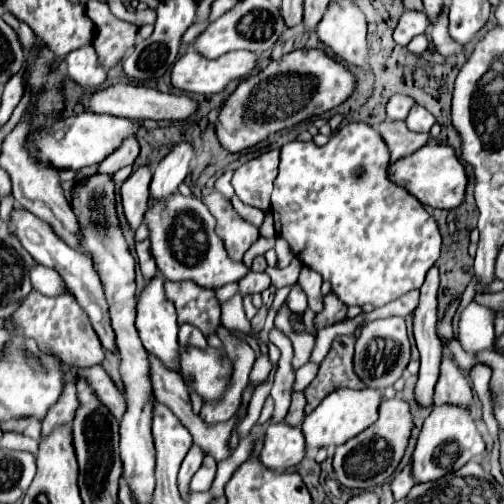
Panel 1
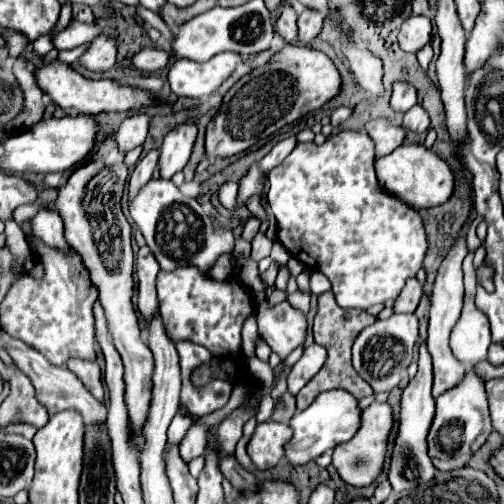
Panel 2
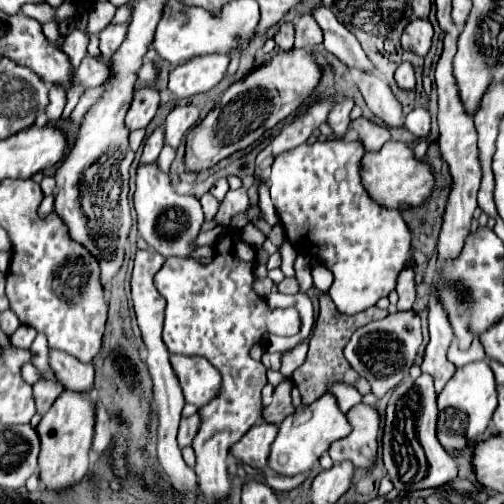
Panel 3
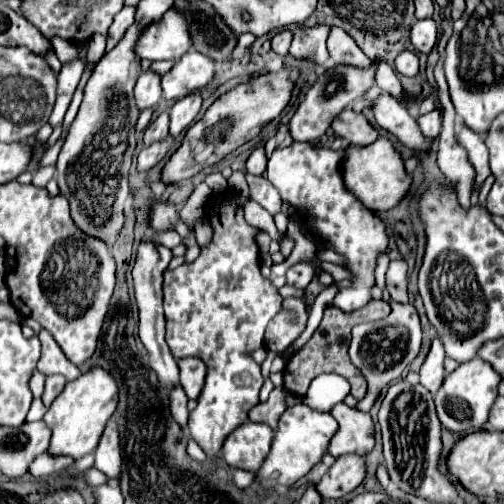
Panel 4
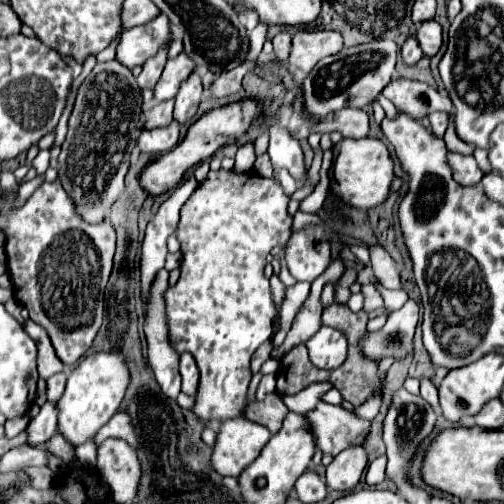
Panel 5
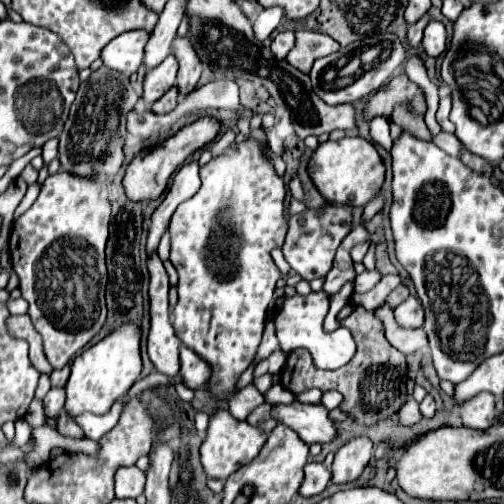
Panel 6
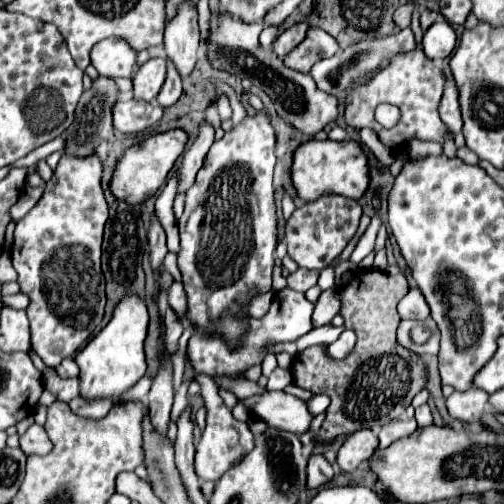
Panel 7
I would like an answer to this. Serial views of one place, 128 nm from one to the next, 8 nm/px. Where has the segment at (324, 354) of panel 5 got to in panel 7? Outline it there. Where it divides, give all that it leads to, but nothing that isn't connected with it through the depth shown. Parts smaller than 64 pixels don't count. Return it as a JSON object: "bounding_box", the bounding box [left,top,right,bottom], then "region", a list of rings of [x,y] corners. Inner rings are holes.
{"bounding_box":[188,288,356,376],"region":[[[282,288],[274,294],[270,310],[262,316],[262,318],[252,318],[252,316],[244,316],[242,320],[246,322],[246,330],[242,336],[242,344],[236,344],[236,348],[228,348],[228,344],[224,342],[224,336],[216,336],[216,334],[204,334],[204,332],[196,332],[190,342],[188,342],[188,356],[192,360],[192,366],[196,372],[204,372],[208,376],[220,376],[220,374],[242,374],[244,370],[248,370],[254,364],[262,364],[264,356],[266,356],[266,346],[268,344],[280,344],[280,342],[292,342],[296,338],[300,338],[302,334],[312,330],[312,310],[314,304],[310,300],[306,300],[304,294],[294,292],[292,288]],[[344,330],[342,336],[328,346],[328,356],[332,356],[334,360],[340,360],[340,358],[348,356],[348,352],[352,352],[352,348],[354,348],[354,342],[356,342],[354,332],[352,330]]]}

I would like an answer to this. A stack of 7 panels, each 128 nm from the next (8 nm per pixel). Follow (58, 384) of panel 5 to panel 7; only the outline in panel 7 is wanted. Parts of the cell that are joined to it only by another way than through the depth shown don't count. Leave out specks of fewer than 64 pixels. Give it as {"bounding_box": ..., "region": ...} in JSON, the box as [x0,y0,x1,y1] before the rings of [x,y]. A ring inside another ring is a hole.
{"bounding_box":[56,358,80,378],"region":[[[64,358],[62,364],[60,364],[56,370],[58,370],[58,374],[60,374],[62,378],[74,378],[74,376],[80,372],[74,358]]]}

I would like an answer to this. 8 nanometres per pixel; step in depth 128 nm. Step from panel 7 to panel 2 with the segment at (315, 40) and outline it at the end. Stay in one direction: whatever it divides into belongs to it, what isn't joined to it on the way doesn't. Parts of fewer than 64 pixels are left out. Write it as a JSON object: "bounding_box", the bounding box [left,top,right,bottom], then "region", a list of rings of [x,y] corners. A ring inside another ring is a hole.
{"bounding_box":[298,10,322,44],"region":[[[302,10],[298,16],[298,42],[310,44],[322,30],[322,16],[312,10]]]}

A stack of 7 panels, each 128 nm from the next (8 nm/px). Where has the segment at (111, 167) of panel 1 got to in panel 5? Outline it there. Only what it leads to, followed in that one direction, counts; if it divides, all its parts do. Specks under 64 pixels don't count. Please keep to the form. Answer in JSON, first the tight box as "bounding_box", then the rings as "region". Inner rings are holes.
{"bounding_box":[138,44,168,88],"region":[[[164,44],[156,56],[148,58],[142,66],[142,72],[138,76],[138,86],[140,88],[152,88],[152,84],[156,84],[156,80],[160,78],[160,72],[164,70],[164,64],[168,60],[168,46]]]}

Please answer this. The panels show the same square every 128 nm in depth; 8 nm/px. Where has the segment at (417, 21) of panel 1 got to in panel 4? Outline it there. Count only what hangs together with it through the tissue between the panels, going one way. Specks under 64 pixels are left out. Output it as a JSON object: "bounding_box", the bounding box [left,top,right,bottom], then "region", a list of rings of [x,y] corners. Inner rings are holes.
{"bounding_box":[410,18,438,54],"region":[[[432,18],[416,22],[410,32],[410,40],[412,40],[414,48],[424,54],[430,54],[430,50],[436,44],[436,38],[438,38],[438,30],[436,30],[436,22]]]}

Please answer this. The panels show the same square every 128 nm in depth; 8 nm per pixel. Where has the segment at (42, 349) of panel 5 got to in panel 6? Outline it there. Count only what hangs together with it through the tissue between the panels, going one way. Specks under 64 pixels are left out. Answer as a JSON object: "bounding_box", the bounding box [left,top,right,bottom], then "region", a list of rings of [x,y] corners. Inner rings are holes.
{"bounding_box":[6,314,52,374],"region":[[[24,314],[24,316],[10,316],[10,318],[6,320],[6,326],[8,326],[8,334],[10,334],[10,336],[22,338],[22,340],[28,342],[32,366],[36,366],[38,372],[50,374],[50,372],[52,372],[52,366],[48,364],[48,360],[44,360],[42,340],[40,340],[40,334],[32,328],[30,316],[28,316],[28,314]]]}

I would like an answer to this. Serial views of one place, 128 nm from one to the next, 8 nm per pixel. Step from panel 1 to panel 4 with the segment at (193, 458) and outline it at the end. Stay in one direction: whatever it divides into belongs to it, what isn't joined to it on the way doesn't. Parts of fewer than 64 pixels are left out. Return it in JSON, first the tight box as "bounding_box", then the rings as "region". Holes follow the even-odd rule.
{"bounding_box":[170,386,188,426],"region":[[[174,386],[172,392],[170,392],[170,412],[176,418],[176,422],[182,424],[182,426],[186,426],[186,422],[188,422],[186,402],[188,402],[188,398],[186,398],[184,390],[180,386]]]}

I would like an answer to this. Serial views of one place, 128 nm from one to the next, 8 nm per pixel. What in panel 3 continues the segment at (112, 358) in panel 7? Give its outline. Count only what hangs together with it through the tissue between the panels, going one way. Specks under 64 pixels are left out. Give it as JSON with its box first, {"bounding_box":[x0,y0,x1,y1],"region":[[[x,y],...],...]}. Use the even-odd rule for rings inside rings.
{"bounding_box":[38,390,96,490],"region":[[[64,390],[62,396],[52,404],[52,408],[42,416],[38,424],[40,432],[40,480],[48,490],[62,490],[74,486],[88,472],[90,466],[90,446],[94,438],[96,424],[96,400],[90,392]]]}

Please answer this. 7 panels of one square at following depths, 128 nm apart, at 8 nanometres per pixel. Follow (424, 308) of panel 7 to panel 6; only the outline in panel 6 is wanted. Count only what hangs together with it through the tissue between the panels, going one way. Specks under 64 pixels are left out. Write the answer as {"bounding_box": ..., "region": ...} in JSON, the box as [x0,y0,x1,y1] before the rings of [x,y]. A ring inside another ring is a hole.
{"bounding_box":[396,296,424,328],"region":[[[408,296],[396,310],[396,322],[404,328],[420,328],[424,324],[424,310],[416,296]]]}

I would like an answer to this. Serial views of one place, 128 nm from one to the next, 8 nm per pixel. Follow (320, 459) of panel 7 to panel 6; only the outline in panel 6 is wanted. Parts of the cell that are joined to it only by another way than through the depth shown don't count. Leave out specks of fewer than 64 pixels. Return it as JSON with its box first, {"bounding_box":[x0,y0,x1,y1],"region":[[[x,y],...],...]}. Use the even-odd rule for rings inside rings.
{"bounding_box":[300,462,332,498],"region":[[[308,462],[304,466],[304,472],[306,472],[306,476],[304,476],[304,482],[300,486],[300,494],[306,498],[320,494],[332,478],[332,472],[320,462]]]}

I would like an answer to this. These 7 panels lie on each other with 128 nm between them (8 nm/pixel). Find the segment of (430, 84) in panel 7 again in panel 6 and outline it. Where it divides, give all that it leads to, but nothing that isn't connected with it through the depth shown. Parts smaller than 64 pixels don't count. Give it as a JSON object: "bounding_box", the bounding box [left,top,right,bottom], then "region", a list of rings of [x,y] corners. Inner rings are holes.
{"bounding_box":[364,74,426,122],"region":[[[406,74],[390,78],[386,82],[386,86],[382,86],[380,90],[376,90],[374,94],[368,96],[368,100],[364,104],[364,118],[372,120],[376,116],[382,116],[390,122],[392,110],[400,104],[406,106],[416,116],[426,114],[424,90],[418,84],[414,84]]]}

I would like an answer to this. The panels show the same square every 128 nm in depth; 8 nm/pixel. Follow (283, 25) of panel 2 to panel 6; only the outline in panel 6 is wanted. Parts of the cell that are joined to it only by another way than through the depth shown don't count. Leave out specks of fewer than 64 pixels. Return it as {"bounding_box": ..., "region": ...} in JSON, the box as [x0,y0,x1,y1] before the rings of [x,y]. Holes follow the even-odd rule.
{"bounding_box":[272,32,296,60],"region":[[[280,32],[280,34],[272,40],[272,52],[274,52],[274,56],[280,58],[280,60],[286,58],[288,52],[292,50],[294,42],[296,42],[294,32]]]}

